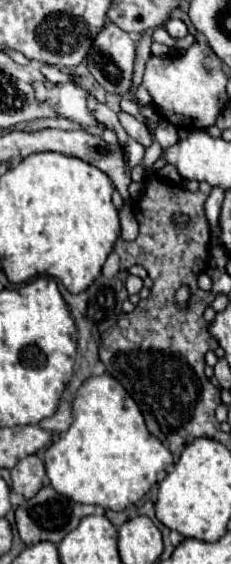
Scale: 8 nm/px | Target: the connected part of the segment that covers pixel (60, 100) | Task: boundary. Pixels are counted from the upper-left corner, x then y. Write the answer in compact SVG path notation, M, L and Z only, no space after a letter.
M35 84L39 100L53 100L57 104L57 112L63 118L69 118L77 124L95 124L95 118L89 114L87 108L87 90L79 84L57 84L55 88L47 90L43 84Z

